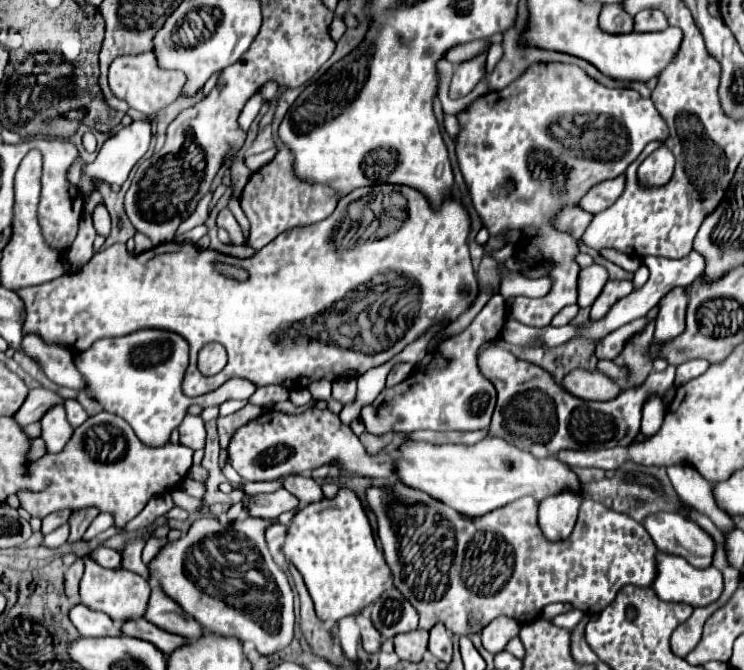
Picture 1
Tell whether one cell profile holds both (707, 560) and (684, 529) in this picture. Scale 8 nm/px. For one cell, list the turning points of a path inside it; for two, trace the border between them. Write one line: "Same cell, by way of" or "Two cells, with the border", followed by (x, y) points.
Same cell, by way of (696, 561)

